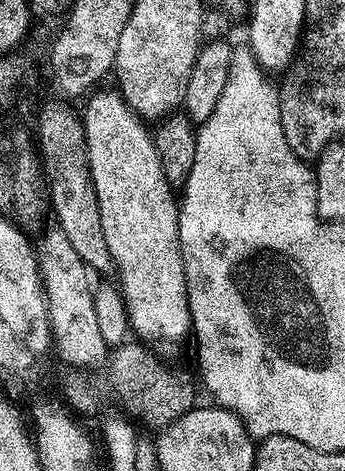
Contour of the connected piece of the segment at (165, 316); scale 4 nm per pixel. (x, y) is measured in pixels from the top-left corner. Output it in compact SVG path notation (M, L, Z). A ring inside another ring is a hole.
M93 91L87 97L88 105L82 111L88 147L88 169L98 194L98 210L102 214L106 246L110 246L112 267L115 275L120 275L118 288L128 307L130 328L148 346L180 344L184 335L189 335L192 319L188 313L186 274L178 238L178 196L172 193L175 192L174 185L166 182L166 174L162 174L162 162L158 162L156 141L149 125L136 115L136 111L119 91L100 91Z

